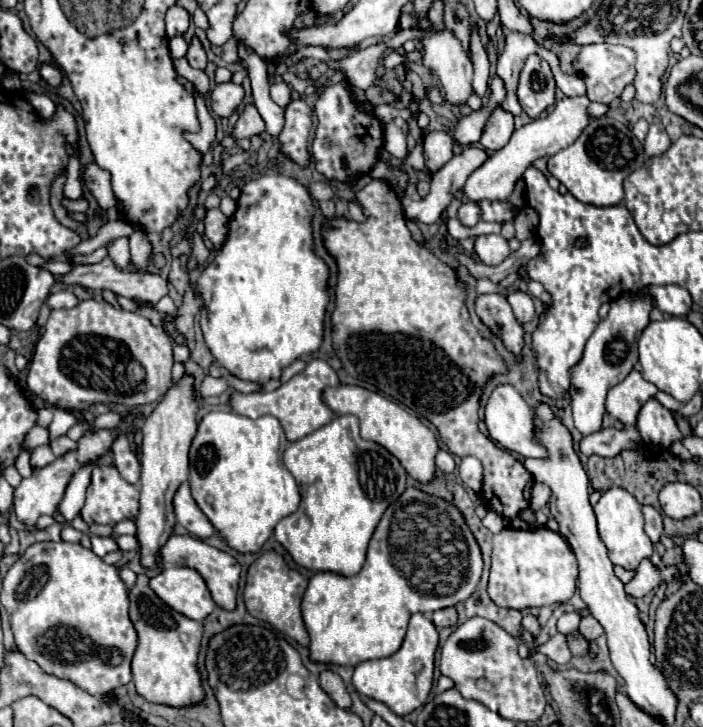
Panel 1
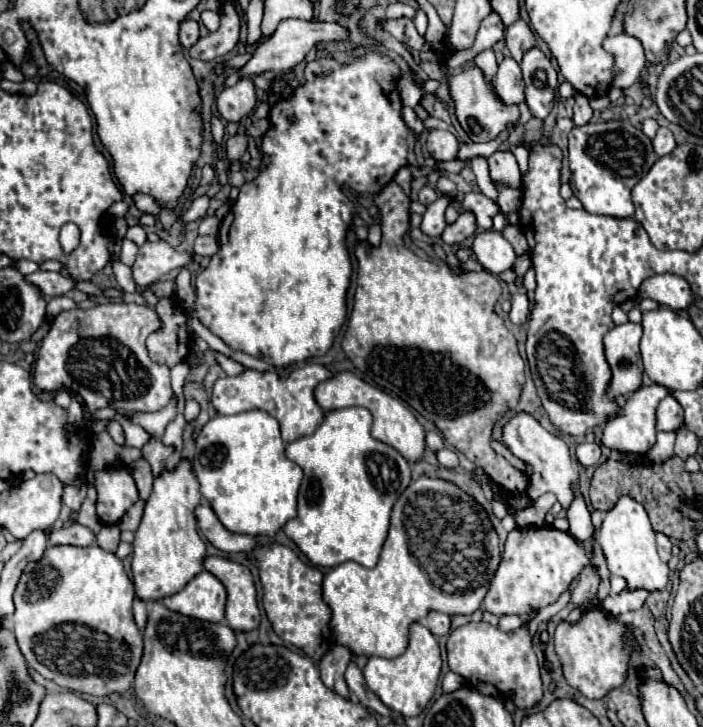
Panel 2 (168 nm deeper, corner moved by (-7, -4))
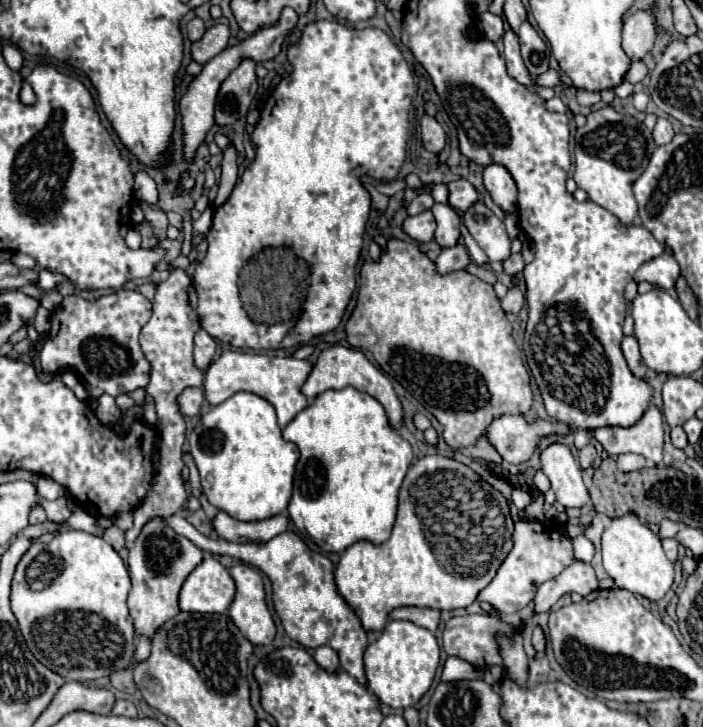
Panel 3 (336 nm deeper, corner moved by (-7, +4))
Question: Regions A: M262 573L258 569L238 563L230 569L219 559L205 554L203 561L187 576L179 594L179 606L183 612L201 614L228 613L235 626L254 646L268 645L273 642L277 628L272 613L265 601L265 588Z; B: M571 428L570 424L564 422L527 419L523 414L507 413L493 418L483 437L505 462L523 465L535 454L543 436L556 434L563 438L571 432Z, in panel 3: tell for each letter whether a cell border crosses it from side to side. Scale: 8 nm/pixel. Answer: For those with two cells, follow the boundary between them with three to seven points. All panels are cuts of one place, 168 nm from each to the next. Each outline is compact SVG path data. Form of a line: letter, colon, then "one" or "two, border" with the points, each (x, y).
A: two, border (230, 569), (230, 576), (235, 584), (235, 592), (227, 609), (228, 612)
B: one

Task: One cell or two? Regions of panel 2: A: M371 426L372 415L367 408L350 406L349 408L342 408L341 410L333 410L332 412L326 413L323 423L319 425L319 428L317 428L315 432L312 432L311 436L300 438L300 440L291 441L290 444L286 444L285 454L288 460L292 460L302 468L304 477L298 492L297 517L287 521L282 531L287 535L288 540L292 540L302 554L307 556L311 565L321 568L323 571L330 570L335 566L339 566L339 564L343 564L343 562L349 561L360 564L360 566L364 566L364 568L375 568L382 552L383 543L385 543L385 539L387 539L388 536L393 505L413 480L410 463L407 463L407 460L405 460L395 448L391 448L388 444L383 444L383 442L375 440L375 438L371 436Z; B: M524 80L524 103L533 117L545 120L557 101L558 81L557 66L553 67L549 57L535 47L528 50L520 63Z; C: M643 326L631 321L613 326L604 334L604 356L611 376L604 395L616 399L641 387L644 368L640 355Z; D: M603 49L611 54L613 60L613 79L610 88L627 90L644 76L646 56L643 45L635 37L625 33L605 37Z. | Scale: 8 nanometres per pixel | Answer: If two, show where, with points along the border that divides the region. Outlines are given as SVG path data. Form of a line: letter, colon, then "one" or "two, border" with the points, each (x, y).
A: one
B: one
C: one
D: one

